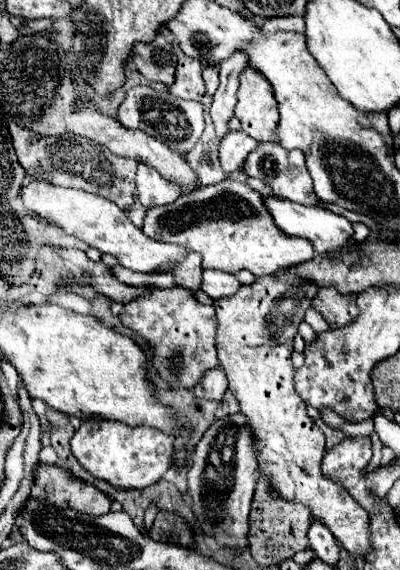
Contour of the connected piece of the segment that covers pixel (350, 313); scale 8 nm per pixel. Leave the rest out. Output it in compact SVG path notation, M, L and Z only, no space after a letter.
M325 286L325 288L319 288L311 306L323 314L323 318L329 322L331 328L343 328L359 316L355 300L357 300L357 294L343 296L341 292L337 292L337 288Z

